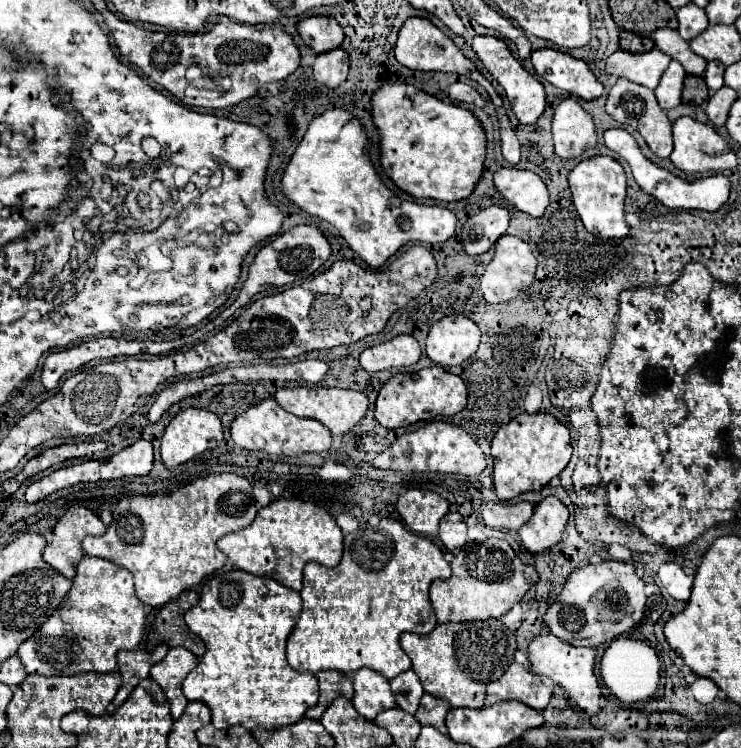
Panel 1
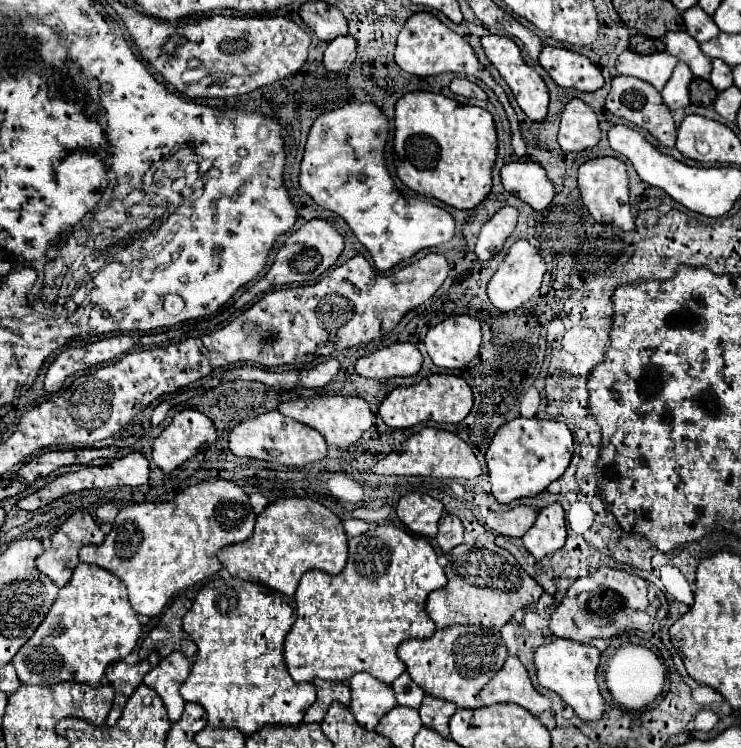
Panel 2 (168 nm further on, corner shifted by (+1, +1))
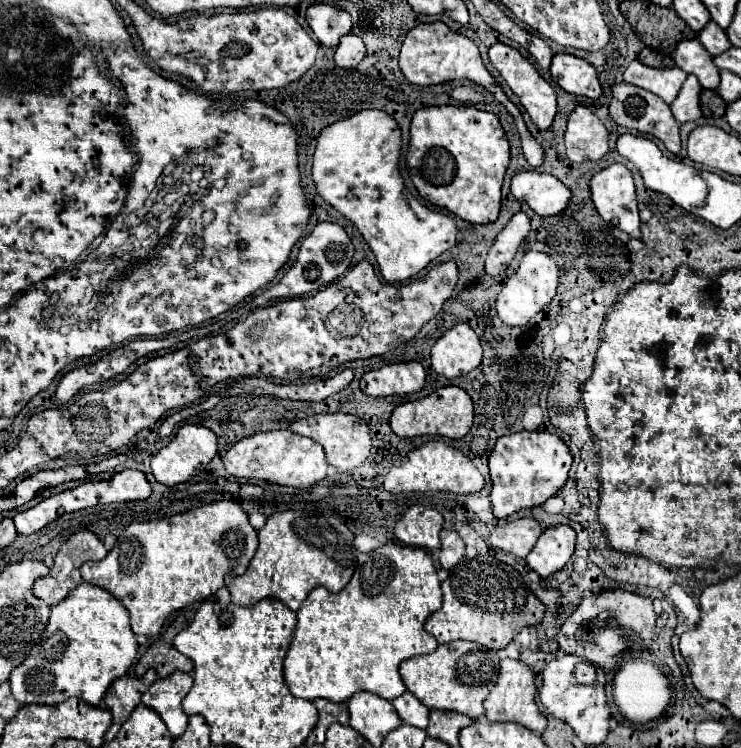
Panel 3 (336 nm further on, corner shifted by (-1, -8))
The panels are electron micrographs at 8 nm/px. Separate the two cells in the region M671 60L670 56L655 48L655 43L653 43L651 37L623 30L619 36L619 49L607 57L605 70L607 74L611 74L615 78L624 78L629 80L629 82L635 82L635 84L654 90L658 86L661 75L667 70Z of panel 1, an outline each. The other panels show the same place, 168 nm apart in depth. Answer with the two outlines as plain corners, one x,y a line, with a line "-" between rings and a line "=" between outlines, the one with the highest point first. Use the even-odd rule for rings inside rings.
626,30
620,32
619,49
621,50
631,53
642,53
653,50
653,47
655,47
655,43
653,43
651,37
633,34
633,32
=
655,47
642,53
617,49
607,57
605,70
615,78
624,78
654,90
671,60
670,56

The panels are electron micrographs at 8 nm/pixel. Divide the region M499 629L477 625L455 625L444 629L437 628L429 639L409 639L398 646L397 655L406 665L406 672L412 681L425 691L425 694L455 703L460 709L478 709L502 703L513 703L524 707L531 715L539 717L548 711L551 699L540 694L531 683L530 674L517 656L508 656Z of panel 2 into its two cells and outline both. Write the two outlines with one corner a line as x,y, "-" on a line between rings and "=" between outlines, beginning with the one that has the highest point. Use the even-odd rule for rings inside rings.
455,625
444,629
437,628
429,639
409,639
398,646
397,655
406,665
406,672
412,681
425,691
425,694
455,703
460,709
478,709
484,706
480,691
500,671
506,662
508,650
502,641
499,629
477,625
=
507,656
500,671
482,687
479,695
484,706
513,703
539,717
550,709
551,699
540,694
530,680
530,674
520,659

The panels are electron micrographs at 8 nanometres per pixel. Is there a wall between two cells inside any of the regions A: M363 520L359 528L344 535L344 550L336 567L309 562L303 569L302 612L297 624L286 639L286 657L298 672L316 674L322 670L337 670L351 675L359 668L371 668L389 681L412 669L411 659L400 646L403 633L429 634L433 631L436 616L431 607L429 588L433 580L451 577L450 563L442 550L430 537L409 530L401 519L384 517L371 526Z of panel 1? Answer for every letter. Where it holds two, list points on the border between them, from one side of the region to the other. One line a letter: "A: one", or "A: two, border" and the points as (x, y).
A: one

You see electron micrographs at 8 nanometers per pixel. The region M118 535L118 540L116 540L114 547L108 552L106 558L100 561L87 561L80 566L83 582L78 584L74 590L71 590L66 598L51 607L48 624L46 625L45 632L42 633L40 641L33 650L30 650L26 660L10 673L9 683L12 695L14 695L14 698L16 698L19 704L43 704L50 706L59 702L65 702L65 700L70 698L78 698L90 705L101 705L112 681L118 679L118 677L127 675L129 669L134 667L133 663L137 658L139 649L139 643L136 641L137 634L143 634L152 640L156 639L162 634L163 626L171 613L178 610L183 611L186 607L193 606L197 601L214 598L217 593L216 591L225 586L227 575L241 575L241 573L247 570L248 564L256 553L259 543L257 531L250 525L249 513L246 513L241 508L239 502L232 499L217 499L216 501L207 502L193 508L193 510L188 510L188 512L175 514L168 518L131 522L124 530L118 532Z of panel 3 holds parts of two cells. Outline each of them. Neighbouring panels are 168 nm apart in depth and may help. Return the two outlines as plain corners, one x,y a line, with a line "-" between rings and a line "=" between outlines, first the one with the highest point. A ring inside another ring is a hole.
217,499
168,518
131,522
118,535
118,540
106,558
87,561
80,566
81,577
83,581
100,586
116,596
129,612
132,631
152,640
162,634
171,613
183,611
197,601
214,598
216,591
225,586
227,575
244,573
259,543
257,531
250,525
249,513
232,499
=
85,581
78,584
66,598
51,607
48,624
40,641
30,650
26,660
10,673
9,683
16,701
21,705
50,706
70,698
78,698
90,705
101,705
112,681
127,675
137,658
139,643
129,619
127,608
108,590
104,591
104,588

